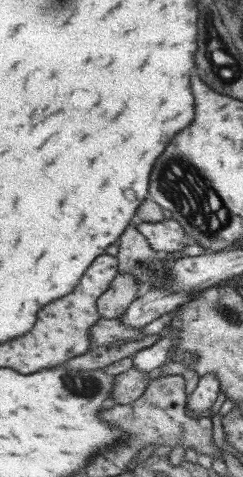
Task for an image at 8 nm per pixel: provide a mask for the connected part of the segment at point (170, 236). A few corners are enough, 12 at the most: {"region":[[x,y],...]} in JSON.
{"region":[[175,219],[137,224],[155,251],[183,251],[190,241]]}

